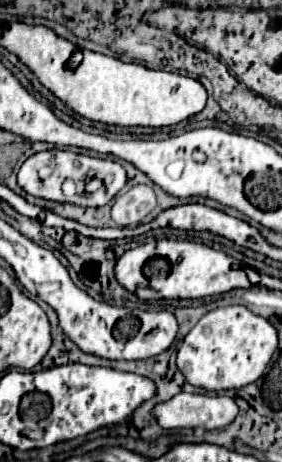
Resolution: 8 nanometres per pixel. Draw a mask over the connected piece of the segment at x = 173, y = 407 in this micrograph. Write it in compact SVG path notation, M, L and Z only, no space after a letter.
M176 394L172 400L156 404L154 416L164 430L204 428L222 430L238 416L238 404L228 396L208 394Z

